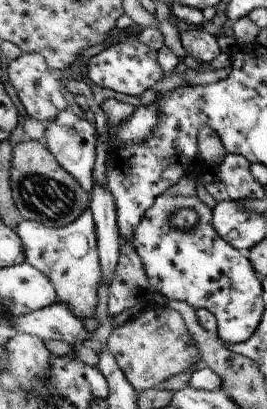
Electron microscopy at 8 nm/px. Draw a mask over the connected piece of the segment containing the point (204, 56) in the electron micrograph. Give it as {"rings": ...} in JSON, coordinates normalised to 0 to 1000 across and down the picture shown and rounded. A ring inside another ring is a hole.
{"rings":[[[738,66],[734,71],[674,78],[670,88],[700,132],[738,142],[753,154],[801,154],[805,142],[828,130],[813,95],[775,81],[768,71]]]}

